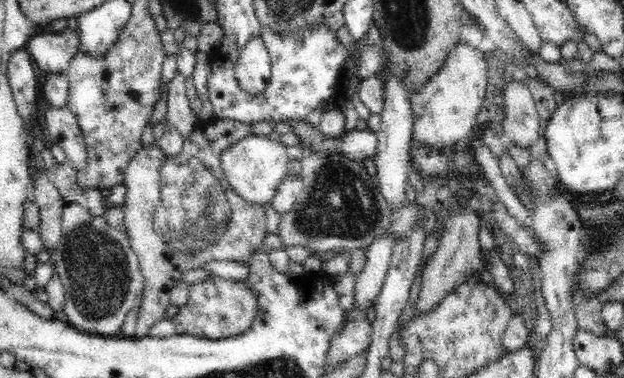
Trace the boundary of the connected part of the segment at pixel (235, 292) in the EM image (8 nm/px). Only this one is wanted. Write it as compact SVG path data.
M210 275L197 284L189 285L187 302L179 307L179 311L172 321L175 323L177 334L221 340L229 336L243 334L251 326L257 308L259 308L257 293L251 291L247 279L233 282L216 275Z

